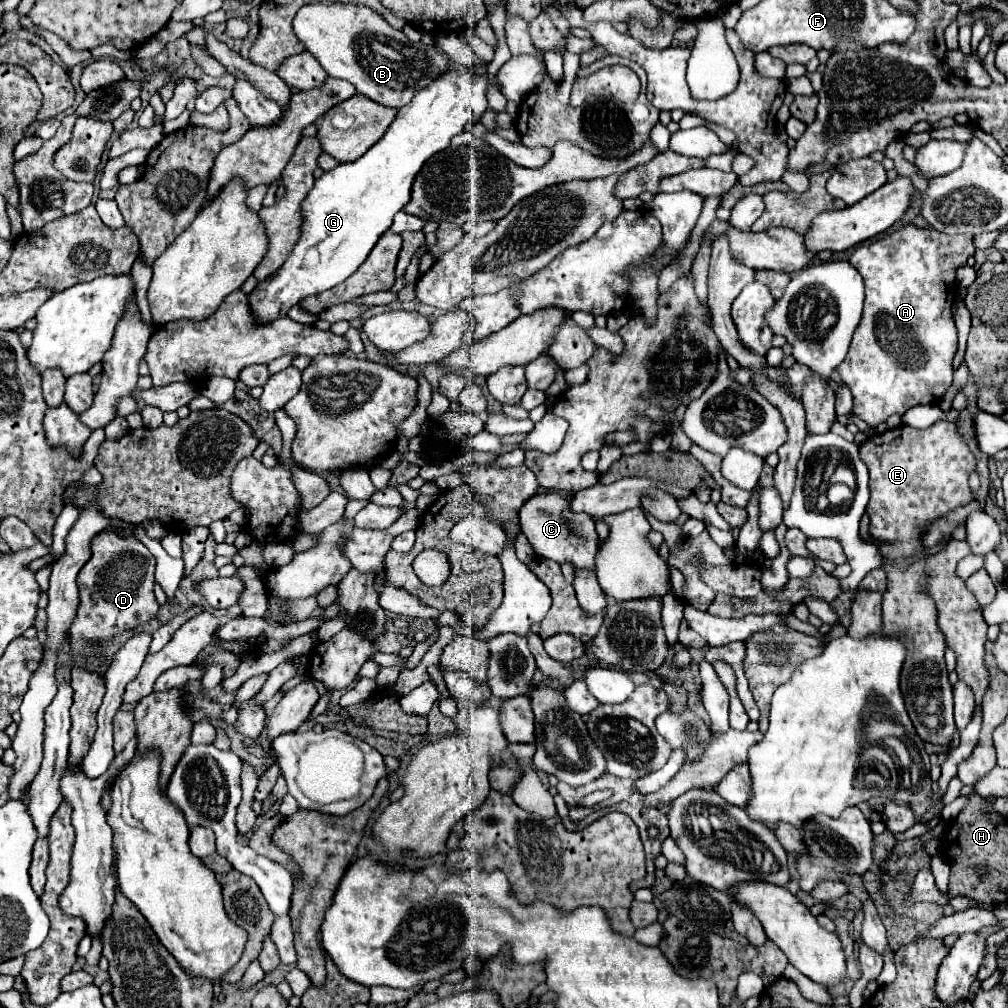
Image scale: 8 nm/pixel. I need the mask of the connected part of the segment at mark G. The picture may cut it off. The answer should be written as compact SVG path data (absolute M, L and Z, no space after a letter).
M451 64L451 70L433 80L427 88L417 92L413 100L397 110L397 116L385 136L365 152L355 162L345 162L339 164L337 168L325 172L319 180L315 180L315 186L307 194L307 198L301 204L301 236L295 242L291 256L285 260L285 264L269 278L259 282L255 290L249 294L249 308L253 312L253 320L259 324L269 324L277 318L287 316L289 308L299 304L303 298L321 294L325 290L331 290L333 286L345 282L369 256L377 240L381 238L383 232L389 230L393 224L393 216L403 210L403 206L409 202L411 194L411 184L415 180L415 174L421 170L421 166L437 152L445 150L451 142L453 136L465 130L467 122L471 118L481 118L483 112L487 110L487 78L485 76L475 76L469 68L461 64Z

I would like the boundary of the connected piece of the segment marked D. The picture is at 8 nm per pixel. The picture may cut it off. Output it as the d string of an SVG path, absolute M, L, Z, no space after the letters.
M107 528L91 540L91 552L93 554L91 554L89 562L81 568L81 572L77 576L79 608L77 608L77 616L71 624L71 646L75 650L75 662L85 662L87 656L83 654L83 646L87 642L113 638L113 636L121 634L123 630L133 630L137 626L143 626L145 622L155 618L155 614L159 610L159 604L157 604L155 594L153 594L155 558L135 536L121 536L117 530Z

